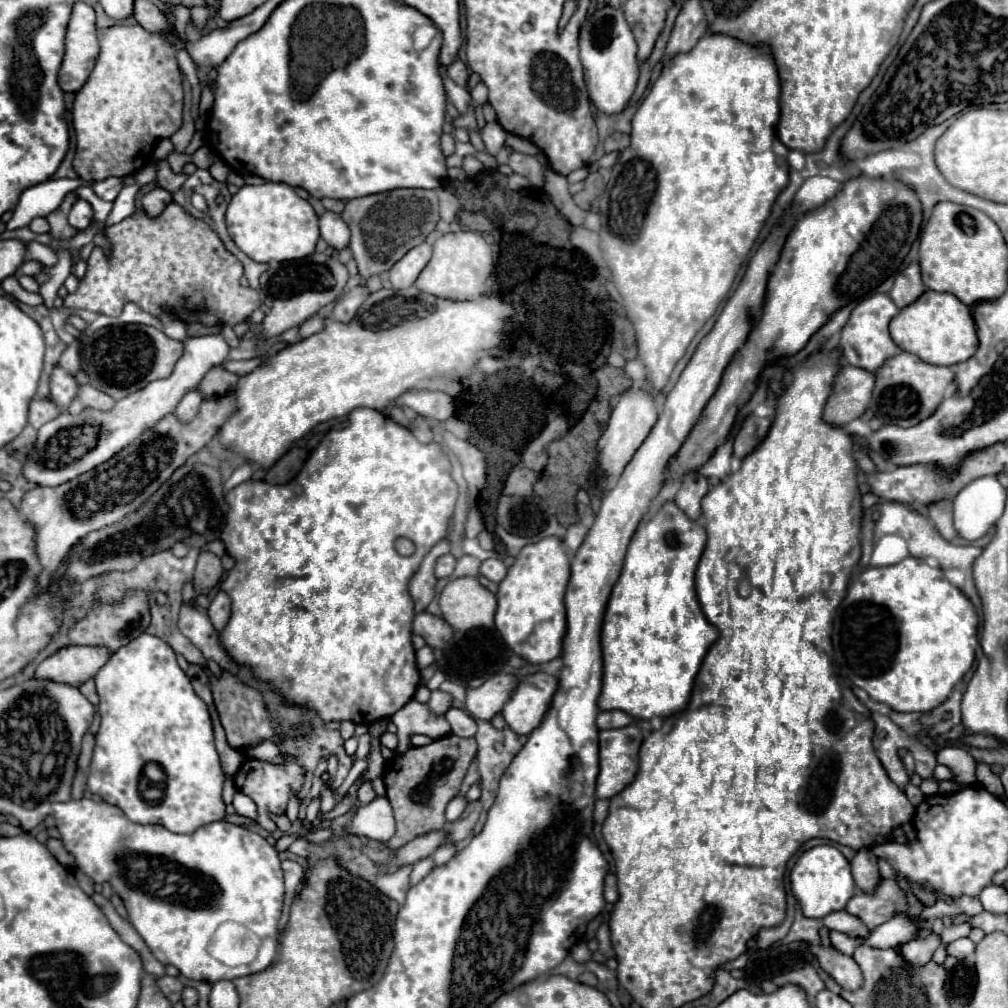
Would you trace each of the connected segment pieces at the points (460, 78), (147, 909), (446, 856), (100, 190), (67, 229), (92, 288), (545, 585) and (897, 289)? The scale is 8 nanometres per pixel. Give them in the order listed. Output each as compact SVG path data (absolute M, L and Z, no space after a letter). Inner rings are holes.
M456 60L454 64L450 64L448 66L448 76L456 82L456 84L460 84L460 86L464 86L466 90L470 90L470 86L468 86L468 68L466 68L466 64L462 62L462 60Z
M90 798L54 804L52 810L62 842L66 850L76 856L78 868L88 876L94 876L94 882L112 884L114 892L124 900L130 924L144 938L156 960L162 964L174 964L184 978L212 984L250 974L248 968L228 968L216 962L206 950L212 932L224 920L234 920L260 940L278 936L278 920L284 902L284 876L278 852L260 834L222 820L206 824L192 834L174 834L160 824L130 822L118 806L94 802ZM142 868L146 868L144 880L150 872L158 870L166 874L180 872L182 876L186 868L192 870L192 874L186 870L186 882L192 882L188 886L194 886L194 904L174 904L144 892L140 886Z
M446 842L446 846L440 846L434 854L432 854L432 860L436 862L436 866L442 866L446 864L448 860L452 860L456 854L456 844L454 842Z
M110 177L106 180L95 182L93 190L100 198L113 202L123 187L123 178Z
M74 192L69 193L62 204L52 212L46 219L49 224L52 224L50 234L58 239L70 239L77 234L77 230L71 227L68 223L68 214L76 202L77 196Z
M176 202L166 206L166 210L158 218L146 218L144 212L136 212L122 222L106 228L106 236L112 246L112 256L106 258L100 248L94 248L92 256L88 258L88 272L80 280L76 294L68 294L64 298L66 308L86 308L92 312L116 316L120 314L122 304L132 300L154 316L158 316L160 310L168 310L186 324L228 322L232 326L244 322L256 308L260 308L258 292L240 286L242 264L224 248L218 234L204 220L186 214Z
M558 536L528 544L516 556L508 576L498 584L498 610L494 616L496 628L510 650L532 664L544 664L562 654L566 634L564 588L570 580L570 558Z
M912 262L908 268L904 268L898 276L896 282L890 290L890 298L894 298L894 304L898 308L906 308L912 302L916 302L924 294L924 282L920 276L920 266L918 262Z

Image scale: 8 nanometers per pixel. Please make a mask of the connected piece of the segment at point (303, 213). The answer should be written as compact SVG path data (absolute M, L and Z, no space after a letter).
M266 182L262 186L242 186L230 200L226 212L230 238L256 262L298 260L312 254L320 238L318 216L308 200L300 198L290 186Z

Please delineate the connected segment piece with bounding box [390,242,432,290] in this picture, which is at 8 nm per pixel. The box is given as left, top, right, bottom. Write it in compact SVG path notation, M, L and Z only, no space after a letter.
M422 242L422 246L414 246L414 250L410 250L402 260L398 260L392 270L390 270L390 284L394 290L404 290L410 288L416 278L420 276L420 272L424 270L424 266L430 262L432 256L432 248Z

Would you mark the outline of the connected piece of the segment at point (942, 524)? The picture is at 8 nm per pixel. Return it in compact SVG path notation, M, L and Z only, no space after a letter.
M938 500L928 504L928 518L934 524L934 528L942 534L946 540L954 540L958 536L954 522L952 522L952 500Z

